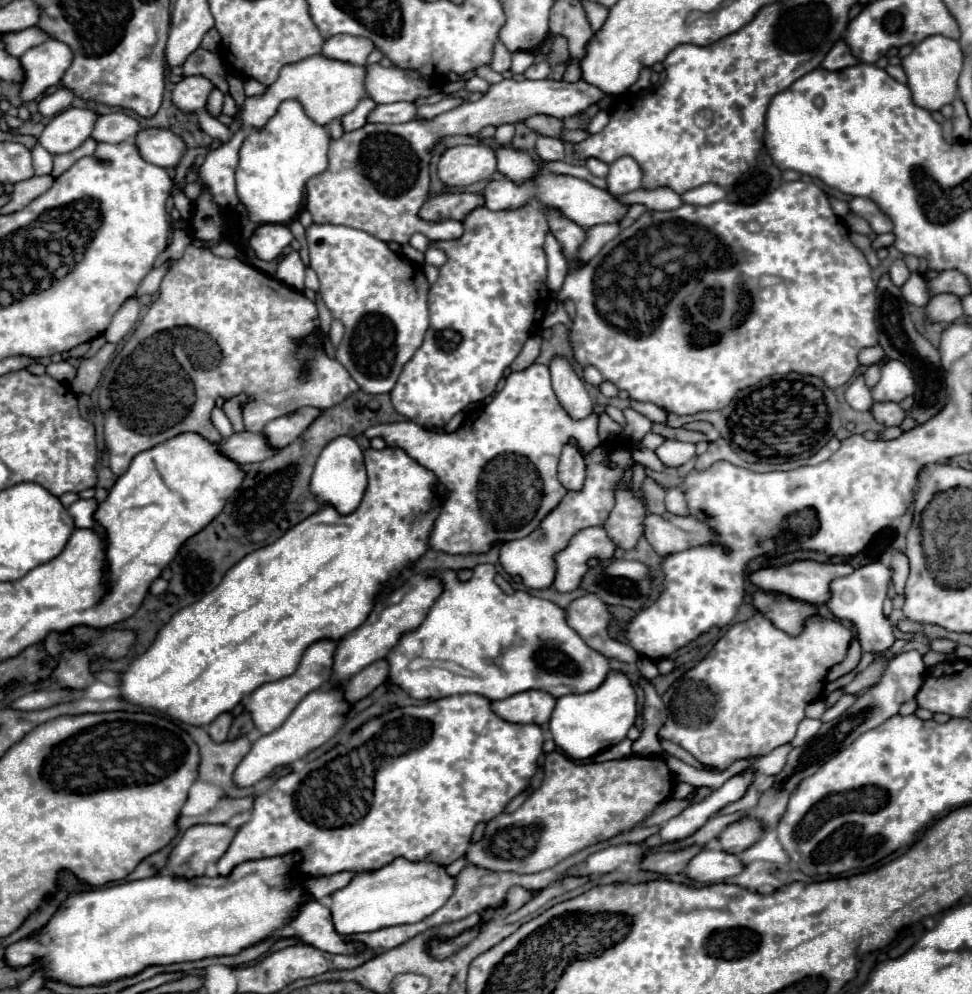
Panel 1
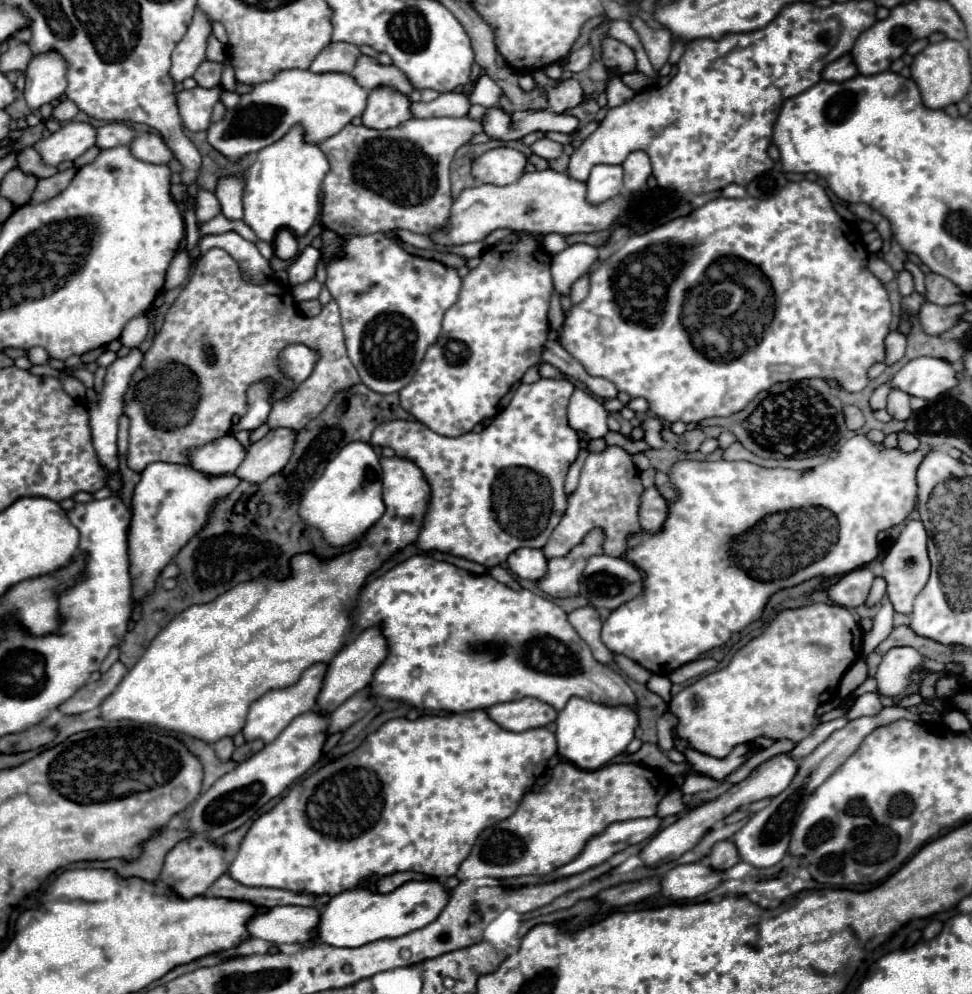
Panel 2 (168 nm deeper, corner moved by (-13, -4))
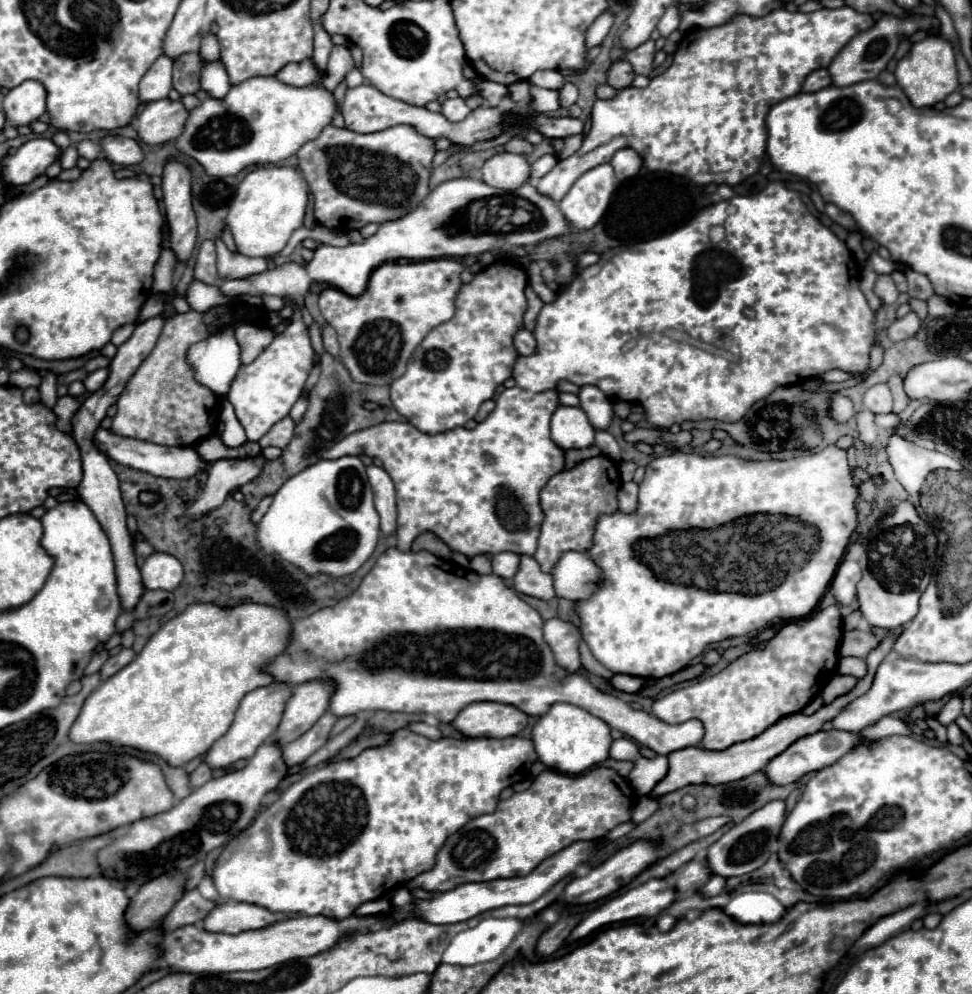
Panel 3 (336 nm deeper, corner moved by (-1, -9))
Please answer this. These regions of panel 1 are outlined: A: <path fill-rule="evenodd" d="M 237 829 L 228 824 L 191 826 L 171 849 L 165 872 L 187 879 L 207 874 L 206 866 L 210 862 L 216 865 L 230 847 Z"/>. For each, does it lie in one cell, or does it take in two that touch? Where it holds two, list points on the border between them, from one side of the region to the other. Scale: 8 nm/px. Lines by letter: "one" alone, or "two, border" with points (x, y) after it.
A: one

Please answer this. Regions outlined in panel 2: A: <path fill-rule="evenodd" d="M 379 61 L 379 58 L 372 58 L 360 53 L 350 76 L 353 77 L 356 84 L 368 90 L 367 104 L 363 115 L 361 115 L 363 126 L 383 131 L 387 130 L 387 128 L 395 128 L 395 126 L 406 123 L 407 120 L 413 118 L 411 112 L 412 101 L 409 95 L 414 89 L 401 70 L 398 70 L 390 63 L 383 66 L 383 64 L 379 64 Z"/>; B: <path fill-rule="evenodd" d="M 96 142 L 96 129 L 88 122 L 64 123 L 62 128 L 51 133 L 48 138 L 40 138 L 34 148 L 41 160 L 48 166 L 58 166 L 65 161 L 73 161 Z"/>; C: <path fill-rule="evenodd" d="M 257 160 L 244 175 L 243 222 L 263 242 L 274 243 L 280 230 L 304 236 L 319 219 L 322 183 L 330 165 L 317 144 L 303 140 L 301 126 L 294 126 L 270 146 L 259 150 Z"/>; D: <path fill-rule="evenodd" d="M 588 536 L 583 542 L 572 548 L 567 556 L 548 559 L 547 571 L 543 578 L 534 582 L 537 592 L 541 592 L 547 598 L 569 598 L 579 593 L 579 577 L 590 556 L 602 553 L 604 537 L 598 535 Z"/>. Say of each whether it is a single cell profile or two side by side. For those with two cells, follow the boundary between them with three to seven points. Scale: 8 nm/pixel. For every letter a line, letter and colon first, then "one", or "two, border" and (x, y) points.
A: two, border (368, 91), (379, 85), (388, 85), (408, 96)
B: one
C: one
D: one

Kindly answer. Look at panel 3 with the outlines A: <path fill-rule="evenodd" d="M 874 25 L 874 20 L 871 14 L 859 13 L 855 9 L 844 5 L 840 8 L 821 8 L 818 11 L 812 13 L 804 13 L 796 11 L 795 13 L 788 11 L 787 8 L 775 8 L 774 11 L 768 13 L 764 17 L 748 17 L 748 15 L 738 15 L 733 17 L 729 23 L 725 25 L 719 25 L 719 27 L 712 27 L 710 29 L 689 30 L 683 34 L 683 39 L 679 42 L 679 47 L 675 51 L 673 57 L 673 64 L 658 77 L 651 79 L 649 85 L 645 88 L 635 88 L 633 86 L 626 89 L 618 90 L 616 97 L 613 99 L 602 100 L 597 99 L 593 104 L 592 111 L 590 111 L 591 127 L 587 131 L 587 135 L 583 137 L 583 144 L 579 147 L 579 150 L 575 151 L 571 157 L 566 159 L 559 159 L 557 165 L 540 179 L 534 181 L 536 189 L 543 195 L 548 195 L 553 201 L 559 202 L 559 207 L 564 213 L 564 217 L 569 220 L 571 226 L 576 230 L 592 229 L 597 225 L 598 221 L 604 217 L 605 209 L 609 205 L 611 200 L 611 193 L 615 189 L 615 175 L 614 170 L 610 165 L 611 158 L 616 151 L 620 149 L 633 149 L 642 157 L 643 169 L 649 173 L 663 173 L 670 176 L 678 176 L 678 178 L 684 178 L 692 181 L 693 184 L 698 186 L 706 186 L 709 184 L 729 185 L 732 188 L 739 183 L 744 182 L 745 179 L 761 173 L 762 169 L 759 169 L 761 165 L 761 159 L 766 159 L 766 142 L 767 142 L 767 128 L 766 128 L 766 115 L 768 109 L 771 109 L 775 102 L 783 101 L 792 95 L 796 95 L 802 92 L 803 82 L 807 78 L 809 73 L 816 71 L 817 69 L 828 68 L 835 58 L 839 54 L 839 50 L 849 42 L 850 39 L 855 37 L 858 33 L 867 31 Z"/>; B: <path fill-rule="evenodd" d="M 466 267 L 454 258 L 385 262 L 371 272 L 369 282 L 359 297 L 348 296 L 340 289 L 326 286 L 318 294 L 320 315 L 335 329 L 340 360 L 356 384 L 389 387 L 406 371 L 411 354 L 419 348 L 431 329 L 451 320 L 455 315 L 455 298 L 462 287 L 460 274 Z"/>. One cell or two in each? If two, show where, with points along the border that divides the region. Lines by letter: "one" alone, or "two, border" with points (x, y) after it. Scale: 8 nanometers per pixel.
A: two, border (609, 163), (605, 162), (589, 168), (568, 189), (559, 202)
B: one

